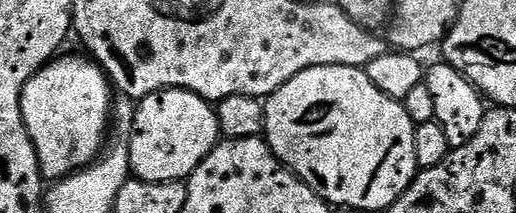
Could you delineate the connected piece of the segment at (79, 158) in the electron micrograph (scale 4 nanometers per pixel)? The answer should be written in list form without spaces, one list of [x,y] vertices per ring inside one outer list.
[[[58,56],[39,70],[23,87],[21,96],[21,114],[27,127],[29,137],[33,140],[37,162],[41,168],[42,178],[46,182],[56,183],[86,169],[101,156],[102,148],[111,129],[111,110],[115,97],[109,94],[111,82],[105,76],[105,70],[88,56]]]

